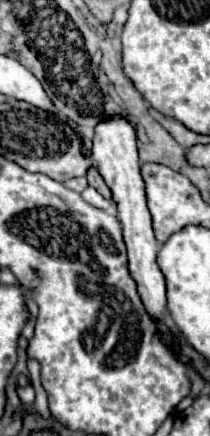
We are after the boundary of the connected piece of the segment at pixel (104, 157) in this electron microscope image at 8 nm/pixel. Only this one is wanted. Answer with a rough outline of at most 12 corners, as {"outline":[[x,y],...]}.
{"outline":[[95,127],[93,161],[123,227],[129,275],[155,321],[167,317],[135,129]]}

